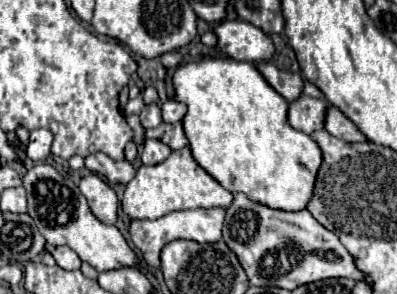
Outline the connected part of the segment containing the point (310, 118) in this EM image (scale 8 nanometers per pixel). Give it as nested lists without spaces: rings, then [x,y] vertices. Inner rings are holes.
[[[300,96],[300,100],[292,102],[288,108],[288,122],[296,130],[304,134],[312,134],[324,128],[326,110],[328,110],[328,100]]]

